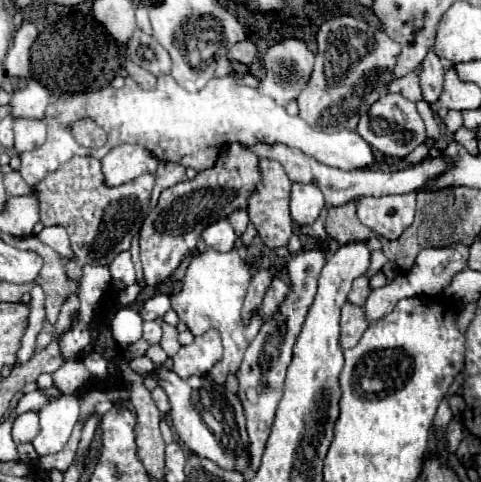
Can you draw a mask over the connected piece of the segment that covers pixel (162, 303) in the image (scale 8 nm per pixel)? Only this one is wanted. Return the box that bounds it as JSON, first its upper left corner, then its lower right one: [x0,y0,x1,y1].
[142,295,170,321]

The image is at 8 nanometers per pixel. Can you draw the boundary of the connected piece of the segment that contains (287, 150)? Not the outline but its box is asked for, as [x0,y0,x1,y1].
[248,143,448,207]

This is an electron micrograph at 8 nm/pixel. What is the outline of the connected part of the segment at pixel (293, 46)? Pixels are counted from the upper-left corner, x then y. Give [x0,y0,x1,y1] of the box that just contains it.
[258,37,314,105]

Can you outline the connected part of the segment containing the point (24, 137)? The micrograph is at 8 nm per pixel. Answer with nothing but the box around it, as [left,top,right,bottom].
[14,119,46,153]

